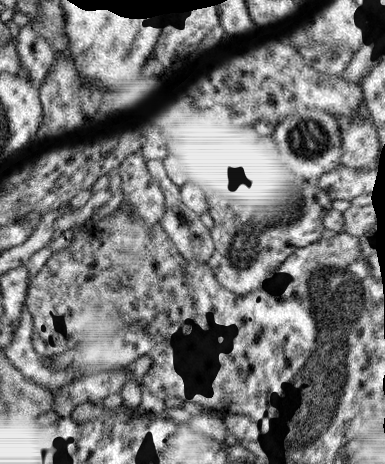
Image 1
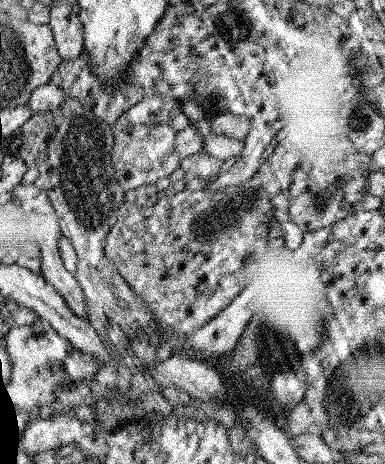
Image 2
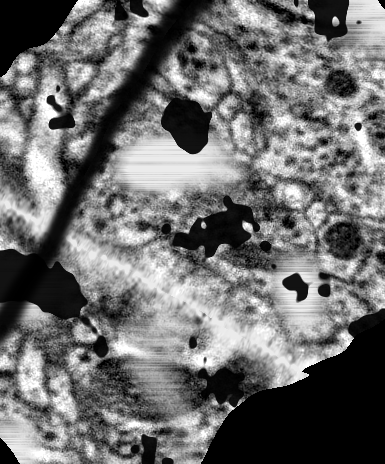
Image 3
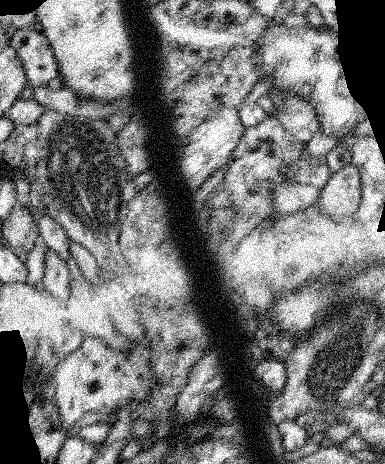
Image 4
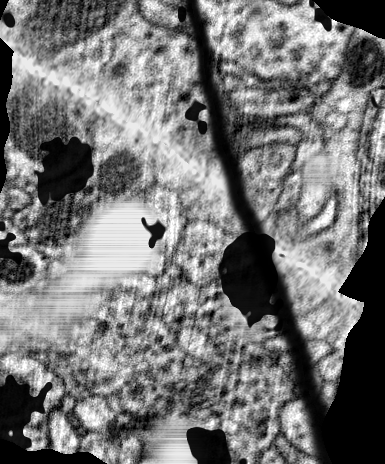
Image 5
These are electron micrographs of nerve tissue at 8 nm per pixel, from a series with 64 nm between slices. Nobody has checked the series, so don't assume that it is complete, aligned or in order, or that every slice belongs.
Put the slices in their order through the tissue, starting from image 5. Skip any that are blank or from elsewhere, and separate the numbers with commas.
5, 1, 3, 2, 4

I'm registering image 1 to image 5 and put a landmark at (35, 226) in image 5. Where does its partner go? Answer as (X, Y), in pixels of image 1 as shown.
(308, 196)

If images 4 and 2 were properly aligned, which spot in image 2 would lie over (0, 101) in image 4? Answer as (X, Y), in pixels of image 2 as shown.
(29, 78)

